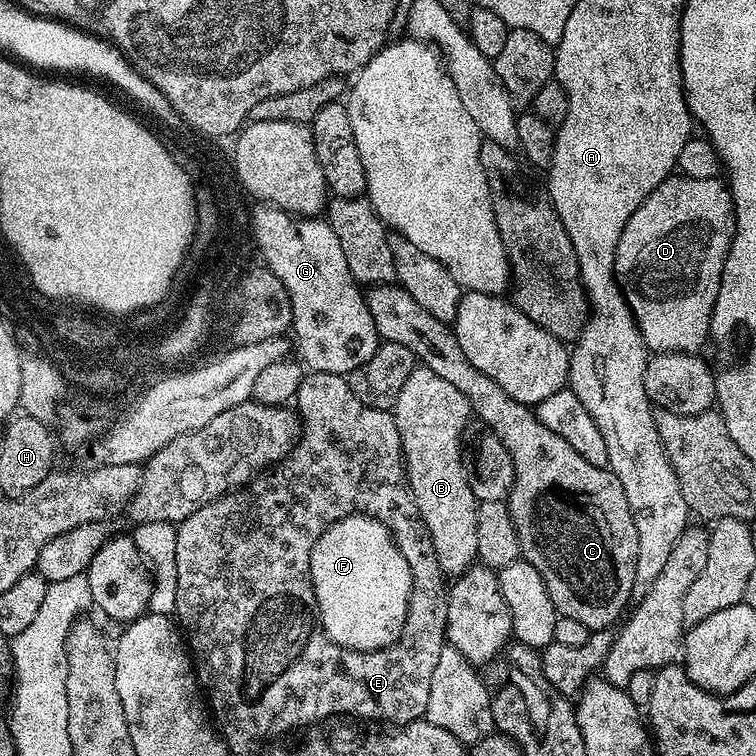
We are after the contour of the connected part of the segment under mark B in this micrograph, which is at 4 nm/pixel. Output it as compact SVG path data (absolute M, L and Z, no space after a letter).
M423 366L412 369L410 378L406 378L406 386L398 394L394 405L394 415L400 448L404 452L404 475L408 478L408 489L412 491L414 502L418 506L420 516L424 519L426 530L430 530L430 538L434 542L434 554L438 554L440 568L445 577L461 576L467 568L472 567L478 550L478 518L476 505L478 501L470 490L468 470L464 466L464 454L460 451L460 439L464 427L473 419L474 413L466 394L457 390L446 378L438 378L434 370Z

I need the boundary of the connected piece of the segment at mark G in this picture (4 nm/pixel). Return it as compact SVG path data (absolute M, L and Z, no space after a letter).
M260 202L250 212L250 228L256 231L256 244L264 255L263 263L286 286L288 297L292 303L291 335L296 335L294 352L302 361L305 369L326 374L338 374L347 377L382 343L376 333L374 318L370 318L368 301L361 285L350 274L350 266L346 266L346 254L342 254L342 242L338 242L338 234L329 226L327 219L311 216L294 216L275 206Z

